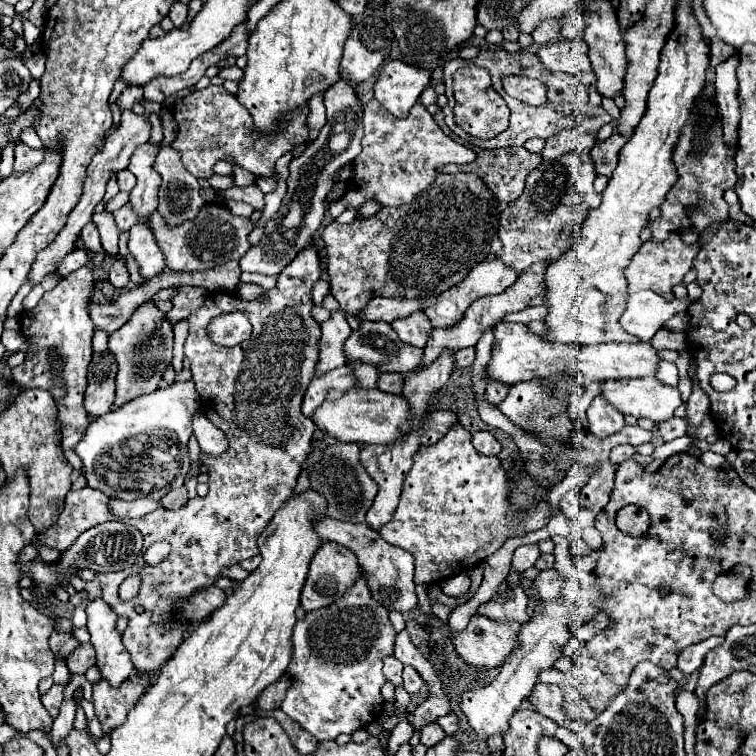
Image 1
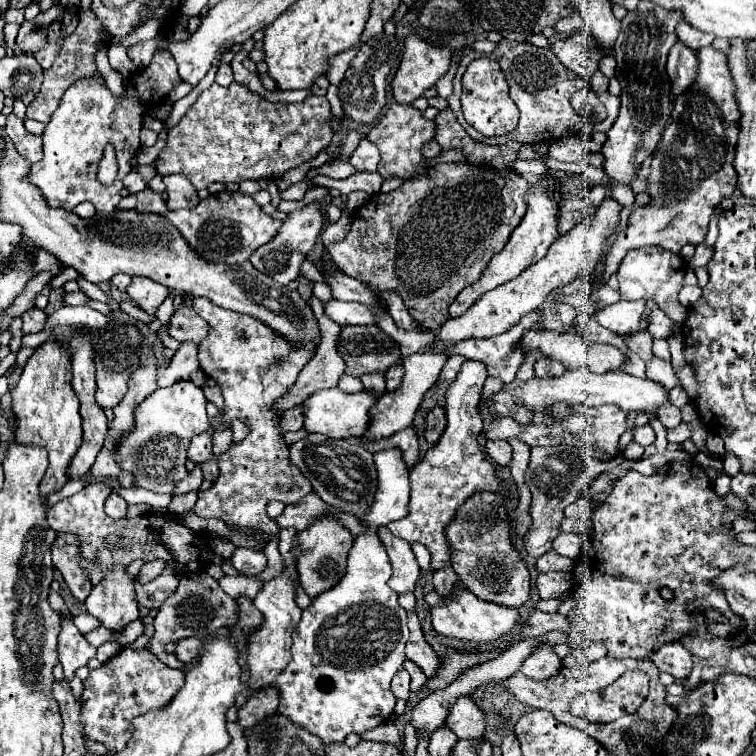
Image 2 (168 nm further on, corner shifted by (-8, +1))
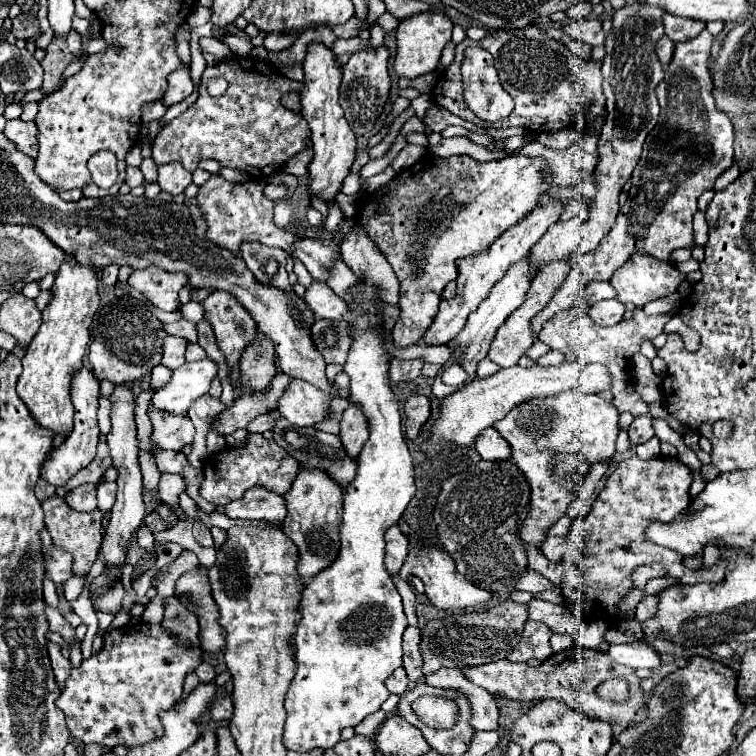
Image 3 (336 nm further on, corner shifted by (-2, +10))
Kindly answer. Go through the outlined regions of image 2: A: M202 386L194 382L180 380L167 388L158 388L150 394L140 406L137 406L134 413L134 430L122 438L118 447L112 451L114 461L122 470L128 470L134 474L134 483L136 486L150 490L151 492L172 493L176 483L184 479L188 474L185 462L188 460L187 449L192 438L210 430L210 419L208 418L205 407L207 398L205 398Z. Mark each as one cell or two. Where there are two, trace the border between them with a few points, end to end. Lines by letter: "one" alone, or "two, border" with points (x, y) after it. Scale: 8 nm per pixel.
A: one

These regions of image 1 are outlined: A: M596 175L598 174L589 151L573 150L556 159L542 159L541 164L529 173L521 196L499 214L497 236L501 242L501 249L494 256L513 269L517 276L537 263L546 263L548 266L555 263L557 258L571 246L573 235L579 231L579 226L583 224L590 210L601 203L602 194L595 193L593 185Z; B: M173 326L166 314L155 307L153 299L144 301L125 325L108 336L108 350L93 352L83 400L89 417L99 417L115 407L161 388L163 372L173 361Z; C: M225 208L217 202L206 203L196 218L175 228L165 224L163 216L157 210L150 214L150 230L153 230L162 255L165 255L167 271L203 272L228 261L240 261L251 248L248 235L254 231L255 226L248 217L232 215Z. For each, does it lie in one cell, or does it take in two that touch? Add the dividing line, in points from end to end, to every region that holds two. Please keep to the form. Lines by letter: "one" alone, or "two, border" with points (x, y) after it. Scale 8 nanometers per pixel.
A: one
B: two, border (107, 350), (113, 354), (117, 367), (114, 377), (115, 396), (113, 404), (115, 406)
C: one

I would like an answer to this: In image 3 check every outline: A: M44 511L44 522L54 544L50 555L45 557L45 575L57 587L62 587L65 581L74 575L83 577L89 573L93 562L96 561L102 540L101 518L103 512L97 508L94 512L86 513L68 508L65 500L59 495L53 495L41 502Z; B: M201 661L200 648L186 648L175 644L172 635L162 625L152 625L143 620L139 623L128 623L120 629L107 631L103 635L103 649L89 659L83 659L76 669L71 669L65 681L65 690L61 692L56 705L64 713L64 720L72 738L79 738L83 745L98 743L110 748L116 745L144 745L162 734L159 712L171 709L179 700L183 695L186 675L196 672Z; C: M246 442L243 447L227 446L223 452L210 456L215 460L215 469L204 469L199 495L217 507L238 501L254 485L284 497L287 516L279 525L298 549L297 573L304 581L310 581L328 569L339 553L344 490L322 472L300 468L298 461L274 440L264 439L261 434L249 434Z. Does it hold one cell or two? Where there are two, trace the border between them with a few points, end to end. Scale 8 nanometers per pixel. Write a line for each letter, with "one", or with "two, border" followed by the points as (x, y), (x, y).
A: two, border (54, 546), (64, 548), (71, 556), (71, 569), (74, 574)
B: one
C: two, border (300, 468), (291, 482), (284, 496)

